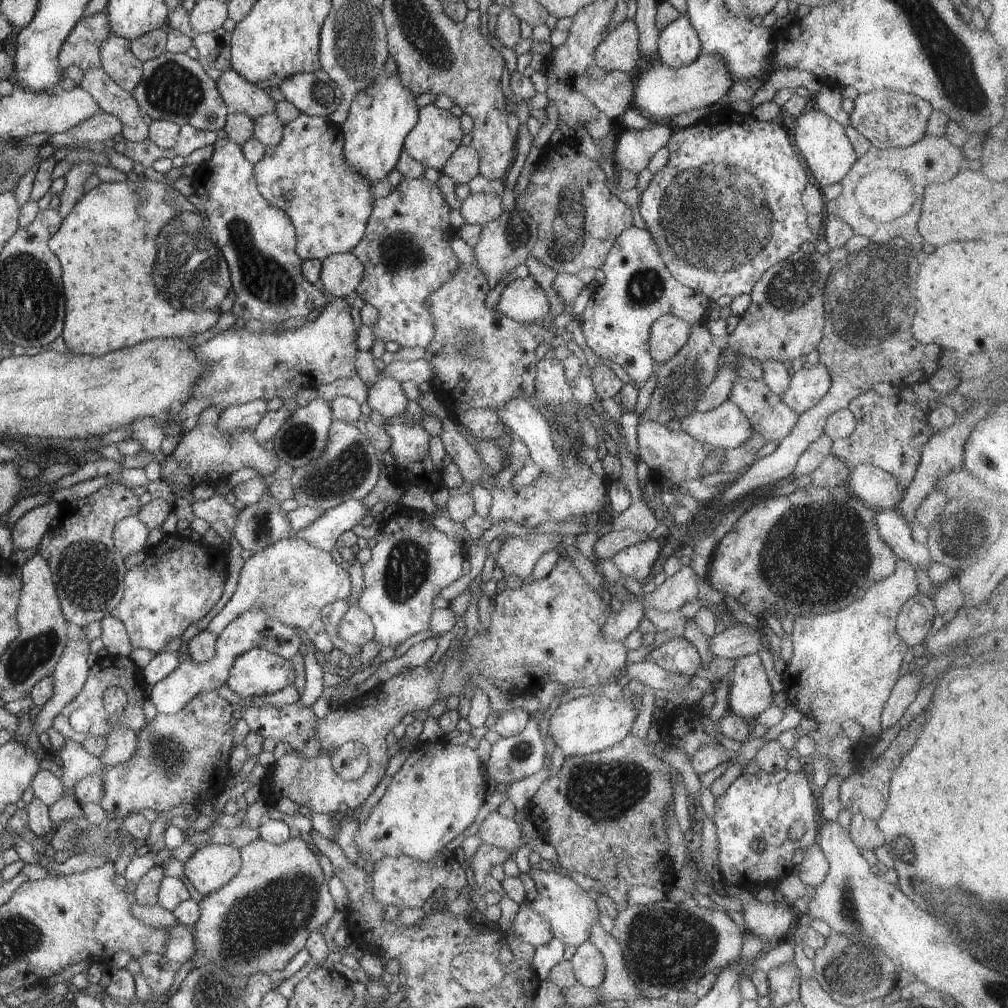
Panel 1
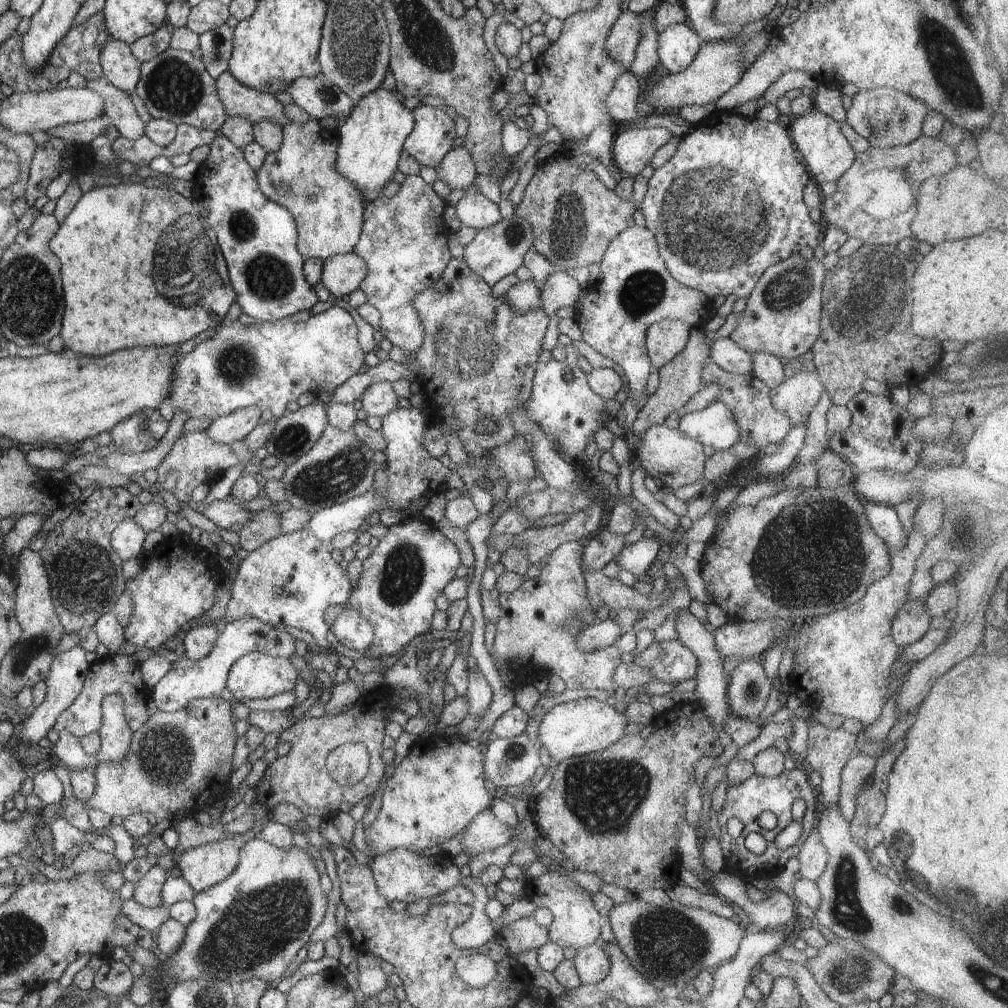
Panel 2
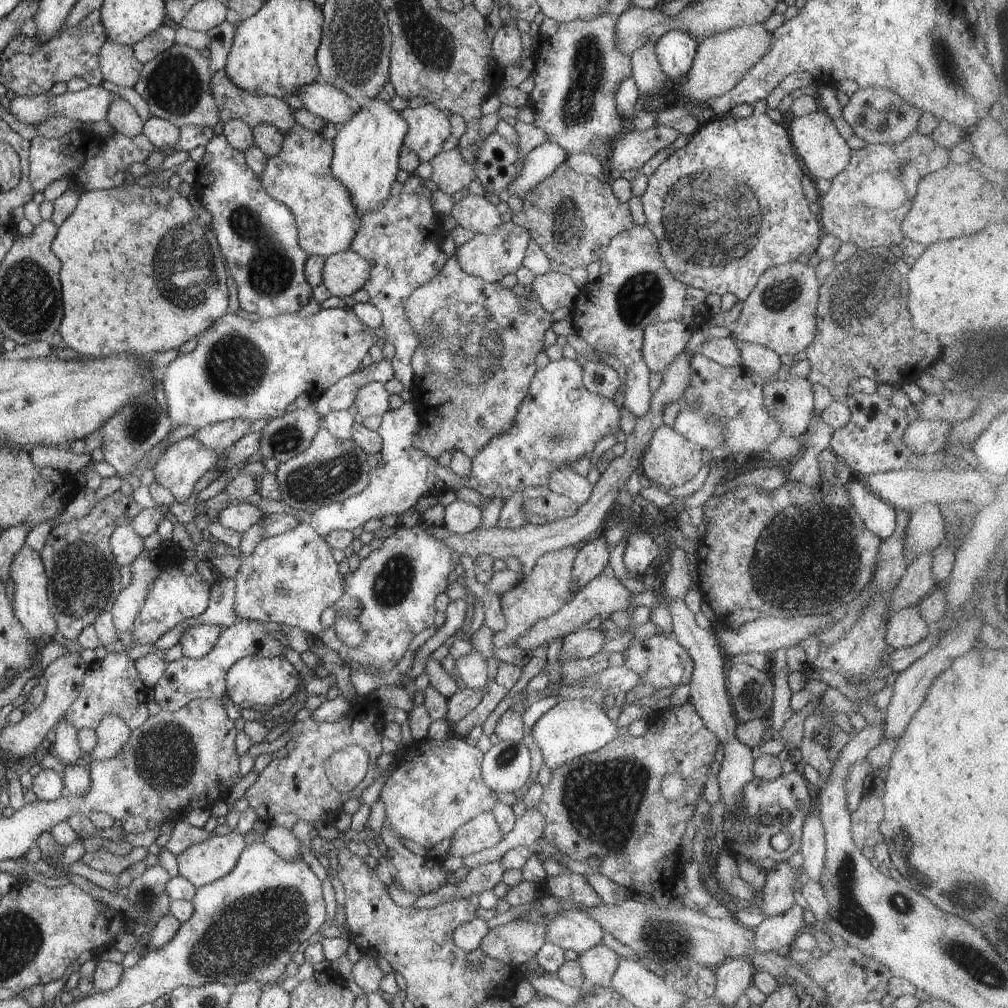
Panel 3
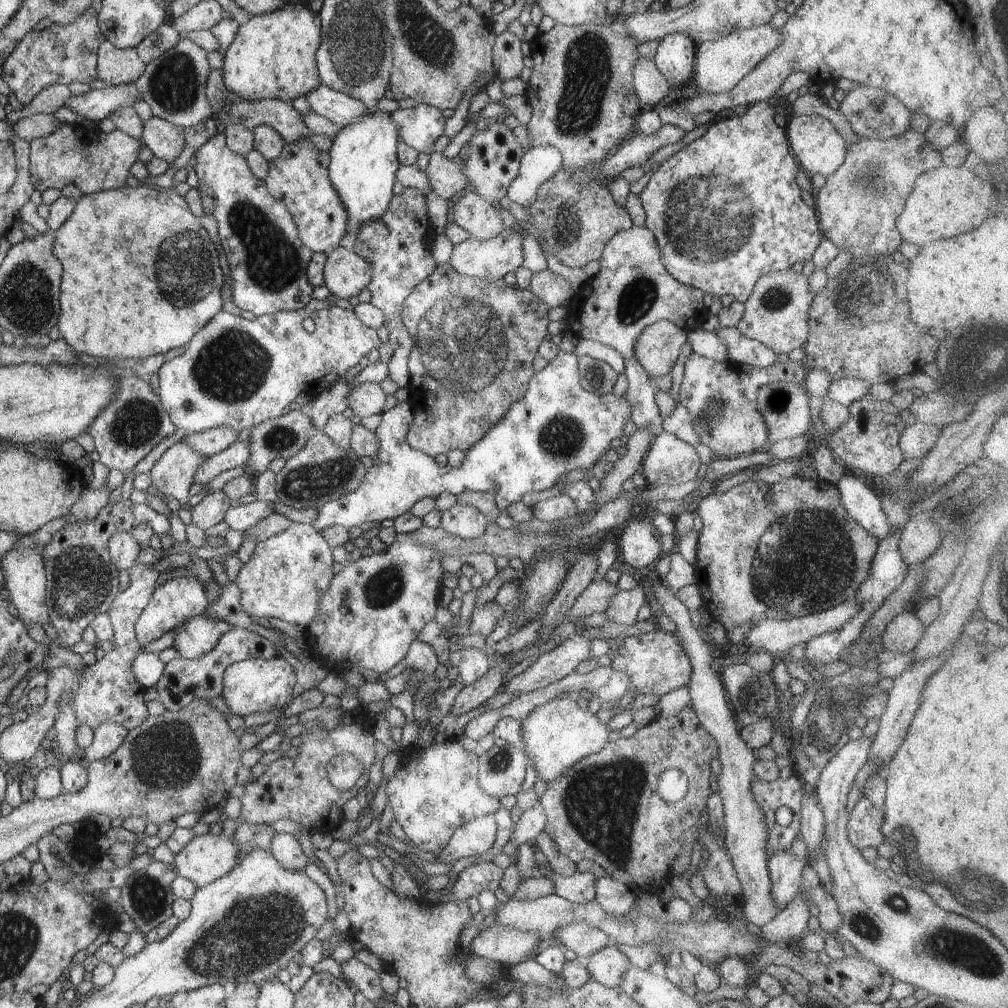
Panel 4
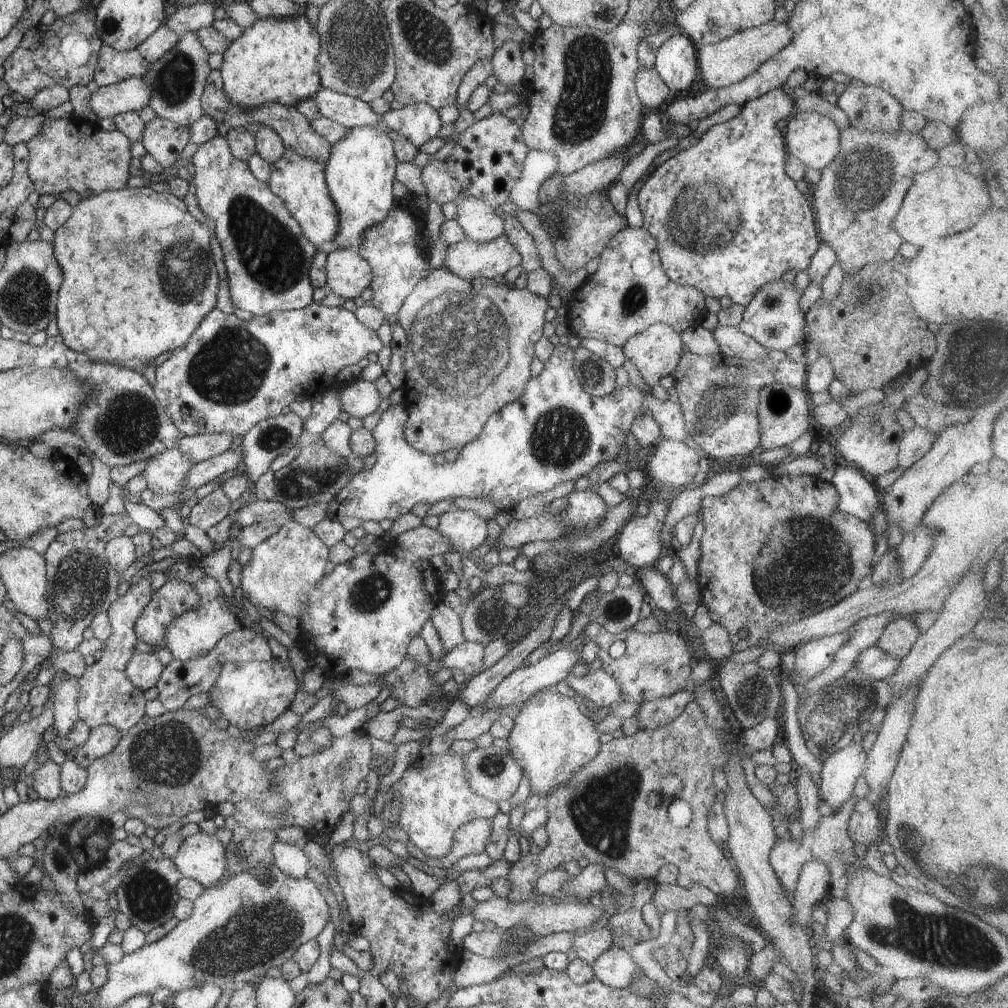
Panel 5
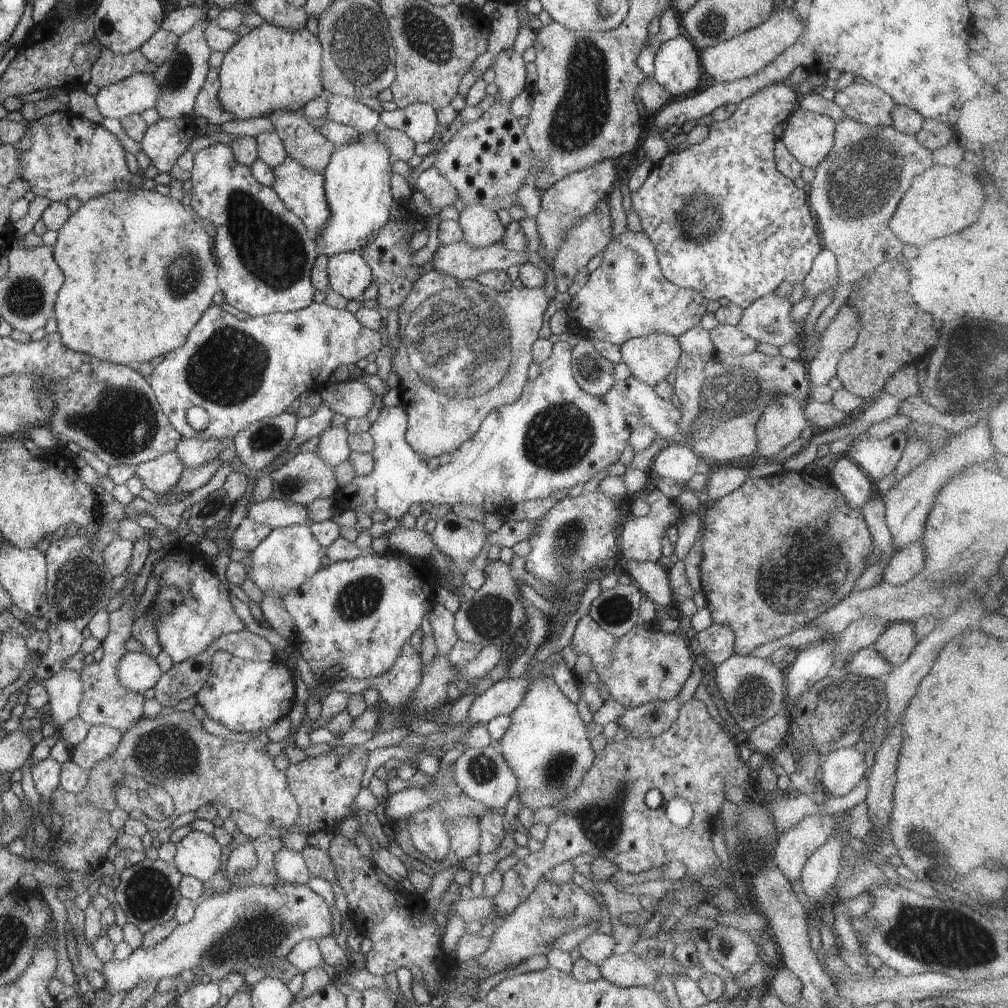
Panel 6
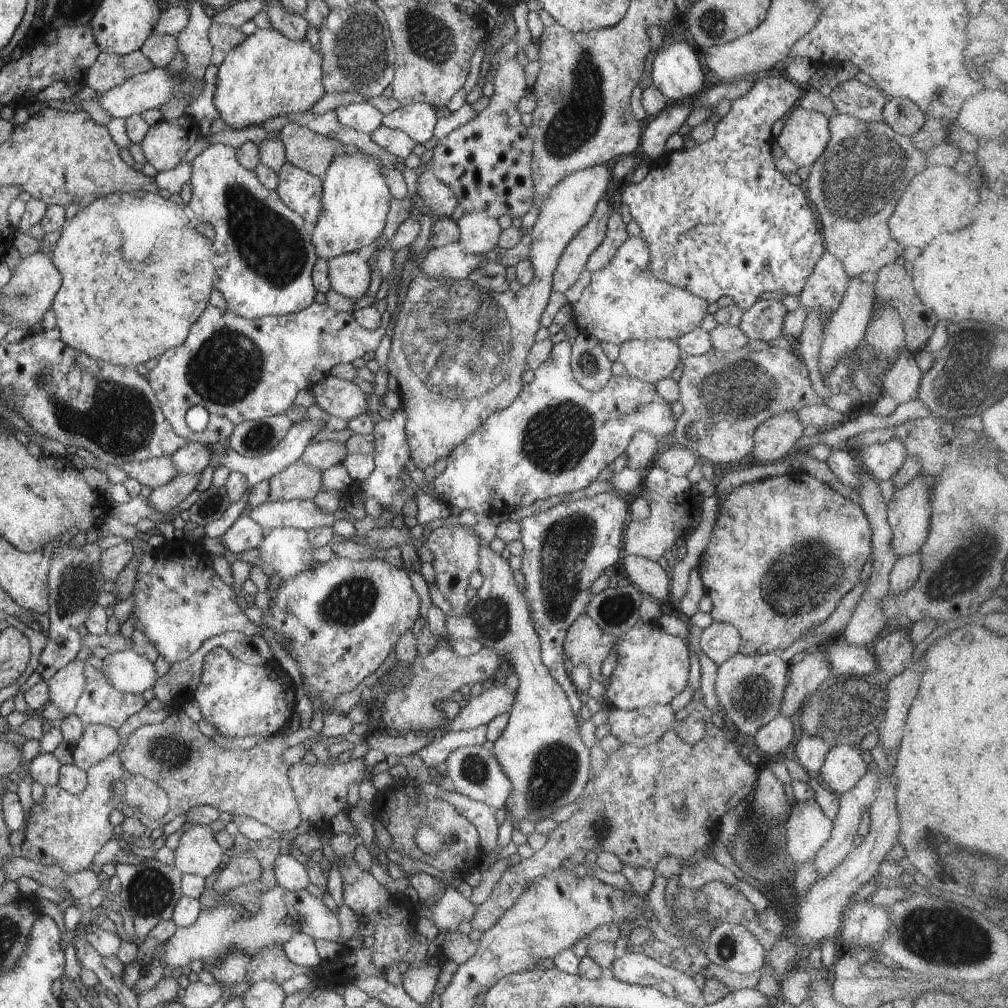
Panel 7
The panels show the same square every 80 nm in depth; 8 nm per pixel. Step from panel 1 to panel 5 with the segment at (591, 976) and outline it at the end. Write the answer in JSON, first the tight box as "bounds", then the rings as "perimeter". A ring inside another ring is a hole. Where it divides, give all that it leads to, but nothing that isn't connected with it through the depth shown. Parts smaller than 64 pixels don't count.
{"bounds":[591,945,639,989],"perimeter":[[[614,945],[591,964],[596,978],[613,989],[628,989],[639,968],[629,950]]]}

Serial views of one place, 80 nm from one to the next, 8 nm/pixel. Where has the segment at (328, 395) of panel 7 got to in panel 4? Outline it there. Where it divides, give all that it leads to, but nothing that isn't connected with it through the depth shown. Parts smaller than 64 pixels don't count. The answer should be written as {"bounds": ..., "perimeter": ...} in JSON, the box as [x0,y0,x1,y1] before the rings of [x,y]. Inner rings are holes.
{"bounds":[348,383,386,417],"perimeter":[[[380,383],[359,384],[348,395],[348,407],[356,416],[367,417],[372,414],[382,414],[386,402],[386,394],[382,391]]]}

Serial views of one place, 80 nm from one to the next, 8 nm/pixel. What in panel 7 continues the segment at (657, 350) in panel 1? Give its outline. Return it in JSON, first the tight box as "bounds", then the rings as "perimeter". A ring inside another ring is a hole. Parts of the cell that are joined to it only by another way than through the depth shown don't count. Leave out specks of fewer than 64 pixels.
{"bounds":[617,339,682,385],"perimeter":[[[634,339],[619,346],[617,360],[624,364],[627,374],[653,385],[670,377],[682,359],[679,346],[668,339]]]}

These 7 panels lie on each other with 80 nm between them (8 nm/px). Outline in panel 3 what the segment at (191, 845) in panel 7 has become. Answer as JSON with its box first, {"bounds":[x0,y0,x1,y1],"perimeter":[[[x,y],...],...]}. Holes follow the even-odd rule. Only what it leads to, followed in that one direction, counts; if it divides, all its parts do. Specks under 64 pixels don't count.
{"bounds":[176,830,246,889],"perimeter":[[[230,830],[223,836],[210,835],[206,840],[192,844],[176,856],[179,875],[199,889],[205,884],[226,876],[237,865],[239,856],[246,845],[245,834],[238,833],[237,830]]]}

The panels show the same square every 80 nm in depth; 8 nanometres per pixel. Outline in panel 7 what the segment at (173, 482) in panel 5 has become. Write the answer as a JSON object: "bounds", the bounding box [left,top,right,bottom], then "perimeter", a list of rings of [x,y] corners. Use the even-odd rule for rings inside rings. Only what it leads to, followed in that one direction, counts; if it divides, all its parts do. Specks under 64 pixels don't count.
{"bounds":[119,457,178,490],"perimeter":[[[152,457],[121,464],[119,467],[127,472],[130,479],[137,480],[142,486],[150,486],[153,490],[178,476],[177,467],[170,457]]]}

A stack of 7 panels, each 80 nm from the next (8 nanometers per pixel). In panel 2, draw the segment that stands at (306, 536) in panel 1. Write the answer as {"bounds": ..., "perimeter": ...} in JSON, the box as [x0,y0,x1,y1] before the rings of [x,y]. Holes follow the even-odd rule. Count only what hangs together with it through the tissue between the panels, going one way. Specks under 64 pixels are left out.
{"bounds":[307,407,451,547],"perimeter":[[[417,407],[396,408],[388,415],[384,415],[380,430],[386,441],[383,450],[386,455],[384,466],[378,467],[374,473],[372,486],[362,494],[350,500],[334,503],[332,506],[315,512],[307,522],[310,529],[326,546],[330,547],[333,536],[342,531],[356,531],[370,514],[381,510],[398,510],[405,512],[414,498],[424,496],[431,487],[446,488],[446,478],[450,475],[451,467],[444,467],[439,459],[434,459],[423,446],[425,423],[422,410]]]}

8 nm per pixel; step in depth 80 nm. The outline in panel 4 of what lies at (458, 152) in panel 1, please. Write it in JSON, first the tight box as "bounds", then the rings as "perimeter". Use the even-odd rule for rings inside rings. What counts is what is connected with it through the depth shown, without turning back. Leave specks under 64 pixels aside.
{"bounds":[425,152,467,202],"perimeter":[[[439,152],[430,155],[425,173],[431,190],[445,201],[453,202],[463,193],[467,184],[459,159],[448,159]]]}

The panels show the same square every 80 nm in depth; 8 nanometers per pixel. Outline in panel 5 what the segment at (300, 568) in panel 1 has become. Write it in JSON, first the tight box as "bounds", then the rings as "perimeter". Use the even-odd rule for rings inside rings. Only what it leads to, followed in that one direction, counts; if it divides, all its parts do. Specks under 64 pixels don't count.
{"bounds":[241,521,329,622],"perimeter":[[[286,521],[278,532],[258,543],[251,550],[248,564],[241,572],[241,592],[257,608],[268,608],[295,616],[301,622],[301,612],[311,590],[326,575],[329,548],[314,531],[296,521]]]}

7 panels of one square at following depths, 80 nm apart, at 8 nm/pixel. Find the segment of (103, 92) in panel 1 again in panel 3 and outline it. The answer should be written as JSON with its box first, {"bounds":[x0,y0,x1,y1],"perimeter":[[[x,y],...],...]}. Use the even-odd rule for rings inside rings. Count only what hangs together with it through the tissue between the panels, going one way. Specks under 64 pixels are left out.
{"bounds":[107,94,143,137],"perimeter":[[[115,94],[107,114],[108,124],[124,136],[135,137],[143,134],[143,122],[136,110],[126,99]]]}

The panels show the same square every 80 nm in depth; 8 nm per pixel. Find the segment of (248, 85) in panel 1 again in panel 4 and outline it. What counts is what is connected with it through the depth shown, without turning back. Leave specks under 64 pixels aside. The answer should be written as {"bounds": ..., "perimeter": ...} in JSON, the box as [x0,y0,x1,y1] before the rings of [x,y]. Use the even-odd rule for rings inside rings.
{"bounds":[206,69,332,153],"perimeter":[[[211,69],[207,78],[206,96],[212,107],[212,117],[222,126],[241,124],[248,130],[255,126],[268,125],[276,129],[276,132],[284,139],[285,144],[296,143],[300,139],[308,139],[318,150],[328,153],[332,141],[324,135],[312,132],[303,121],[303,116],[292,106],[278,99],[264,99],[261,101],[247,101],[240,98],[234,92],[229,91],[224,84],[222,70]]]}

